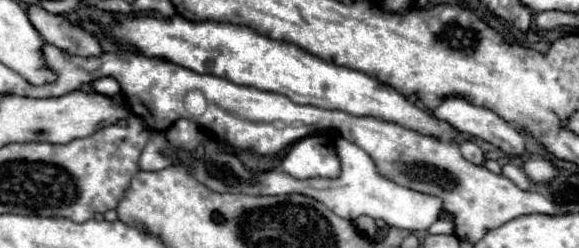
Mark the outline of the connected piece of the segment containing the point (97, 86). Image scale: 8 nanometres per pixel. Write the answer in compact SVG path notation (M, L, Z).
M99 77L99 79L91 81L91 87L95 93L107 95L107 97L113 97L119 93L119 83L113 77Z

